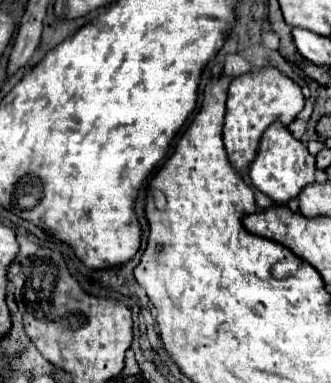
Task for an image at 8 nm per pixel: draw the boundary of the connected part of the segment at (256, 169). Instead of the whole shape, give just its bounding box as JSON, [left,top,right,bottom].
[249,122,315,204]

